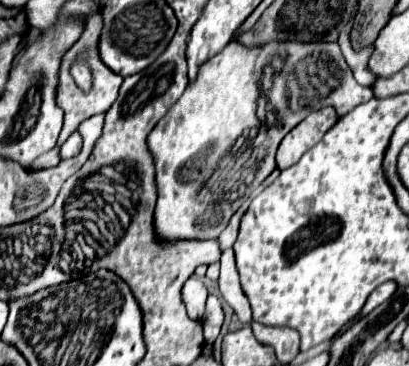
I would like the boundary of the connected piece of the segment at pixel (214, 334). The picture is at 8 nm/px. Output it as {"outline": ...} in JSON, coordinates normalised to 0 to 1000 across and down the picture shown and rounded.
{"outline":[[[509,806],[494,869],[496,913],[504,940],[518,943],[538,913],[548,880],[548,850],[538,820],[526,806]]]}

